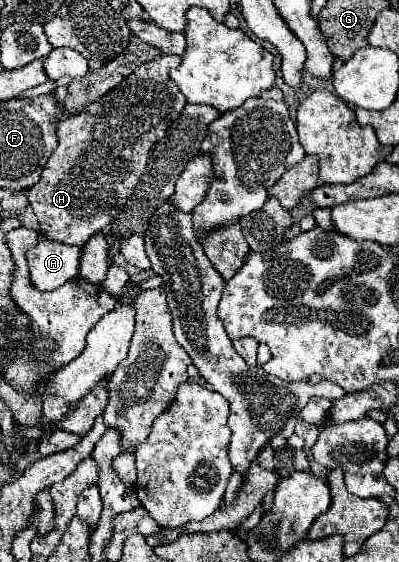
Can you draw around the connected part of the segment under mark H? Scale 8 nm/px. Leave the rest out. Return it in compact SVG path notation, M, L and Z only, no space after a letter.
M160 55L140 65L124 83L90 103L82 113L60 121L58 147L46 161L40 181L28 189L28 201L48 239L84 245L96 231L106 231L122 211L144 173L150 149L186 105L170 79L170 69L180 61L178 55Z

